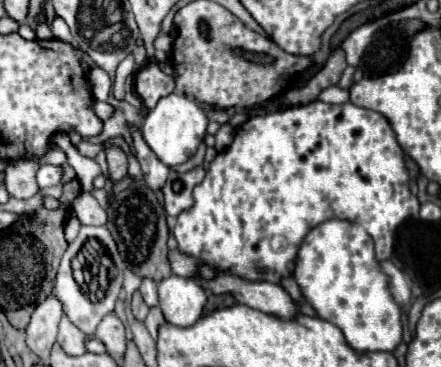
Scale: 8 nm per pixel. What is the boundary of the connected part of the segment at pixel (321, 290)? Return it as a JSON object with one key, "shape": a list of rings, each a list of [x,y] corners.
{"shape":[[[328,219],[320,225],[316,225],[300,245],[296,267],[294,267],[294,279],[302,289],[302,295],[312,305],[316,315],[336,327],[344,333],[346,343],[354,351],[394,351],[402,341],[402,317],[400,317],[400,305],[392,297],[388,277],[382,273],[380,261],[374,253],[372,237],[364,231],[358,223],[348,223],[344,219]]]}

